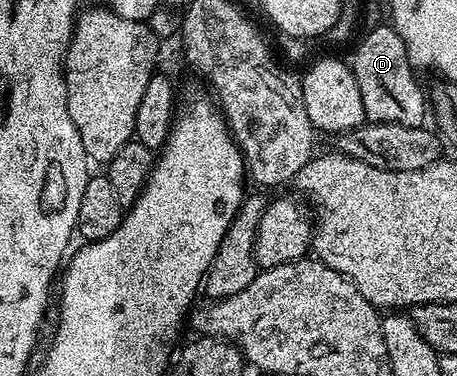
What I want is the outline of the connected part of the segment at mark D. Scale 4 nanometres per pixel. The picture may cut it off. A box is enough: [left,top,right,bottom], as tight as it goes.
[349,26,429,126]

